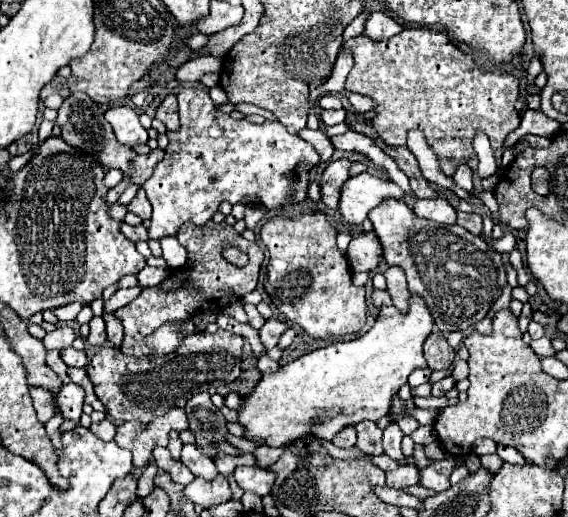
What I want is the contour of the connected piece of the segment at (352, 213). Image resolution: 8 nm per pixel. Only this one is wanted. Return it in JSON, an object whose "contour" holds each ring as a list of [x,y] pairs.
{"contour":[[[361,172],[343,184],[339,212],[349,224],[359,226],[363,224],[367,214],[383,200],[387,198],[401,200],[403,196],[405,196],[403,190],[393,180],[377,178],[369,172]]]}

